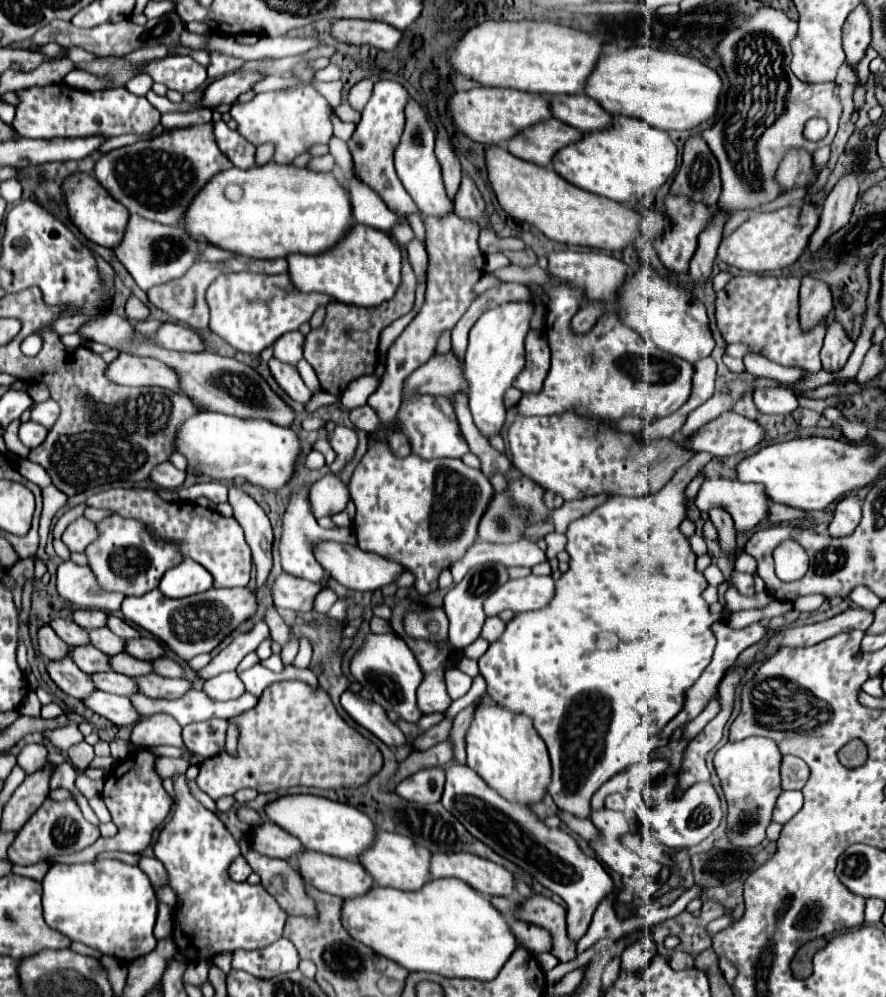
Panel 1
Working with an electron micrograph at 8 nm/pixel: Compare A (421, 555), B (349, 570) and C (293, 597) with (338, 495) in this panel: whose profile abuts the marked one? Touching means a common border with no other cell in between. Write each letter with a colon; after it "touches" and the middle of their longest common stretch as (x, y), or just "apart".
A: touches (349, 492)
B: apart
C: apart

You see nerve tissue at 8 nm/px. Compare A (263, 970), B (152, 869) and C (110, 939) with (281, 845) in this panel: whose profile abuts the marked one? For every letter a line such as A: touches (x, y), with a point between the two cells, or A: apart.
A: apart
B: apart
C: apart

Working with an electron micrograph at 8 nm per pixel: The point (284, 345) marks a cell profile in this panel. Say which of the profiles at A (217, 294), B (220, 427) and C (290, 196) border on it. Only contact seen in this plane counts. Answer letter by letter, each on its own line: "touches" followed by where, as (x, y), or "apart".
A: touches (284, 334)
B: apart
C: apart

